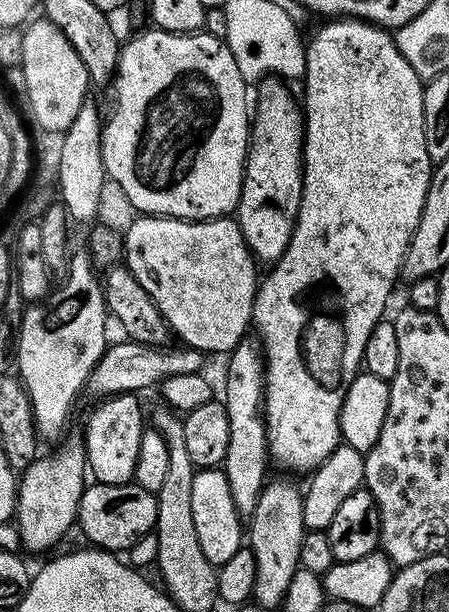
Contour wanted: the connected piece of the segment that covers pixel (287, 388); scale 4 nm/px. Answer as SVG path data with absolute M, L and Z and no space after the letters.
M334 17L326 23L314 36L309 37L306 46L307 65L302 78L304 97L302 96L304 120L304 150L302 161L302 200L298 223L294 226L292 241L278 262L269 268L270 273L259 282L258 291L254 295L253 330L258 330L261 353L265 364L264 386L264 418L266 421L266 450L269 458L274 459L282 467L290 471L313 472L336 449L342 438L340 429L340 409L346 396L348 385L359 374L363 366L364 345L368 345L368 333L377 323L383 322L386 302L390 299L390 290L394 282L399 282L402 273L402 262L410 248L412 237L416 233L416 225L420 225L420 217L424 209L426 194L430 188L432 164L428 157L428 145L424 141L424 80L418 76L416 69L408 65L408 61L394 44L393 34L365 19Z

